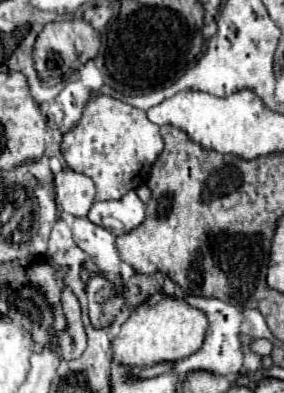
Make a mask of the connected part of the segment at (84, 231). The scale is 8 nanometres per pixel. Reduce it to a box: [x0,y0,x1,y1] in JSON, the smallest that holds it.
[72,218,122,290]

